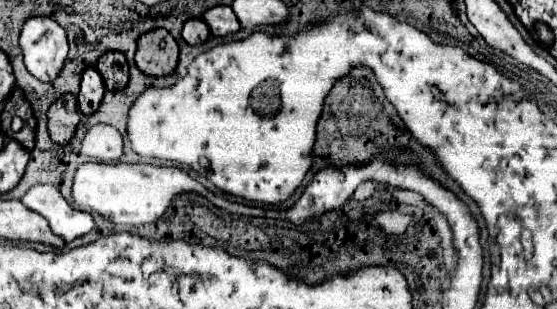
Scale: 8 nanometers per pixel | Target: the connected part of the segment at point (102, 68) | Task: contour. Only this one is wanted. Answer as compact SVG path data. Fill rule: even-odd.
M107 51L99 61L97 61L97 71L105 81L105 87L109 91L113 89L123 89L129 81L129 67L127 59L119 51Z

